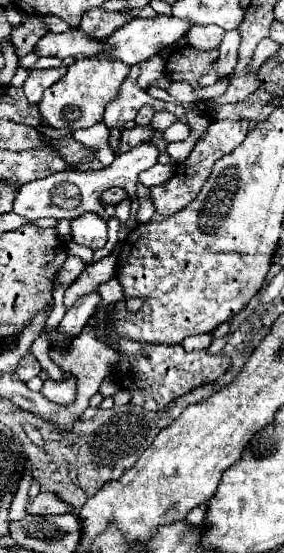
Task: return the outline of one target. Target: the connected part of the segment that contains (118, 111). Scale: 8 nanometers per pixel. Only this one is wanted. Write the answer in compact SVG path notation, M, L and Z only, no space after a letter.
M133 65L127 81L121 83L119 87L119 95L107 105L105 109L105 125L107 127L117 127L123 129L123 125L127 121L133 121L137 111L145 104L150 104L155 112L162 111L164 102L158 99L149 97L139 85L137 85L137 77L139 77L139 65Z

